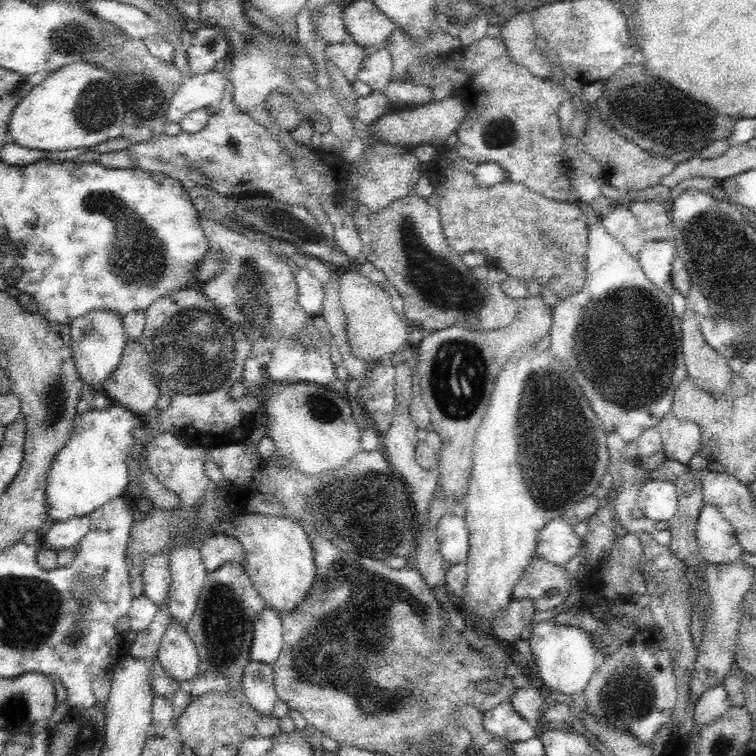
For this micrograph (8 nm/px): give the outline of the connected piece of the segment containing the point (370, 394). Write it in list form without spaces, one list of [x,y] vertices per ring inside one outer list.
[[[387,359],[375,362],[369,366],[365,378],[360,381],[357,394],[364,401],[366,412],[374,418],[373,426],[378,428],[381,436],[390,428],[395,412],[397,410],[395,398],[395,367]]]

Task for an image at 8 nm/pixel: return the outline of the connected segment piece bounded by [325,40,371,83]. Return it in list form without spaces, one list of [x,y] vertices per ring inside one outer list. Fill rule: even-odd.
[[[349,40],[342,44],[327,44],[325,56],[330,64],[334,64],[350,83],[354,83],[369,51],[371,51],[370,48]]]

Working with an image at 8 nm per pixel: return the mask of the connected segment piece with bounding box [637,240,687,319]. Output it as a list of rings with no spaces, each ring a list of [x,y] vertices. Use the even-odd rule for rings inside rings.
[[[672,240],[645,241],[637,254],[637,261],[646,273],[648,280],[653,282],[662,292],[665,292],[678,318],[687,309],[687,297],[676,290],[671,279],[671,270],[677,250]]]

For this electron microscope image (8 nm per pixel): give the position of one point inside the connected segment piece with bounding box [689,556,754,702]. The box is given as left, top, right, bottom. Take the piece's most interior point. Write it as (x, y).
(726, 584)

